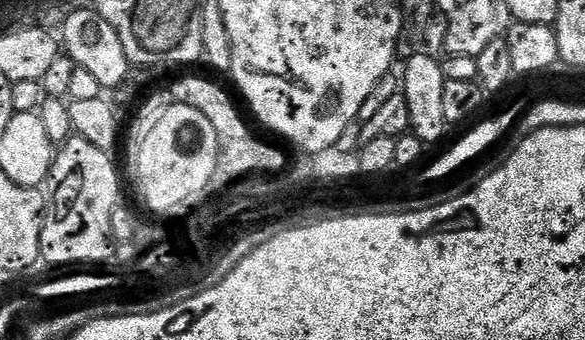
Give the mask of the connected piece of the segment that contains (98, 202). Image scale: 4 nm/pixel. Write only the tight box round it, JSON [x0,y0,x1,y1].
[39,135,119,267]

